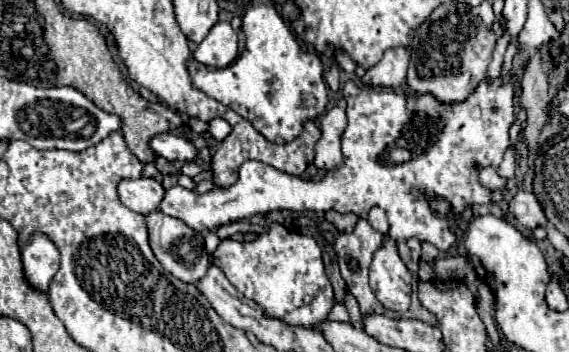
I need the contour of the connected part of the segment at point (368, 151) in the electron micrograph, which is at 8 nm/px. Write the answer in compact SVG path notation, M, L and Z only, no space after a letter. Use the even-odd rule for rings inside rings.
M498 75L496 79L484 79L472 97L456 105L444 105L436 101L436 97L428 93L394 93L384 89L360 87L354 81L346 81L342 87L342 95L348 103L346 117L348 127L342 133L341 149L344 161L338 169L328 171L320 181L304 181L292 177L288 173L280 173L278 169L264 165L260 161L246 161L238 171L238 181L228 189L214 189L202 195L196 195L180 185L166 189L158 211L164 215L182 219L190 229L204 233L214 231L218 225L228 225L230 221L246 219L256 213L268 213L276 209L290 209L290 211L338 211L338 213L354 213L358 217L368 217L368 211L378 205L386 211L390 221L390 231L386 235L386 243L380 251L376 251L372 267L370 267L370 287L376 299L390 311L406 311L410 307L410 297L413 288L412 274L399 257L396 243L402 239L416 237L418 241L428 241L436 245L440 251L448 251L456 243L456 235L452 231L456 215L462 215L470 205L488 205L486 189L480 185L478 175L484 167L494 167L502 163L502 157L508 149L508 127L514 121L514 75ZM430 125L434 125L434 149L430 149ZM430 199L446 199L452 207L450 217L440 217L432 211Z

